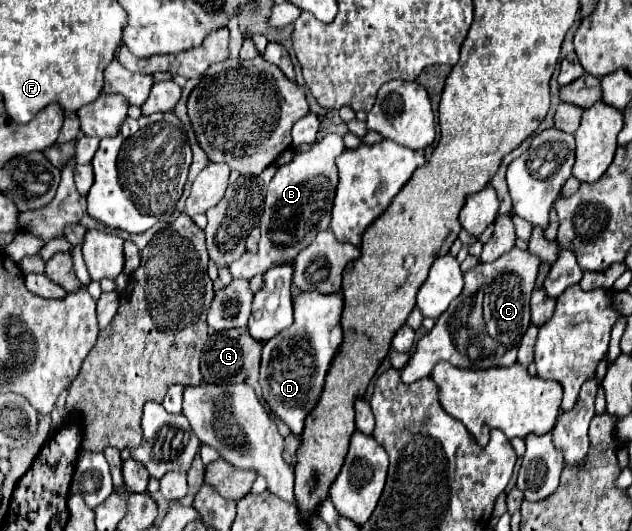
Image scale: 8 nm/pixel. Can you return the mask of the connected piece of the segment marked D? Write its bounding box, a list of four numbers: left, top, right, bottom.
[260,292,342,436]

